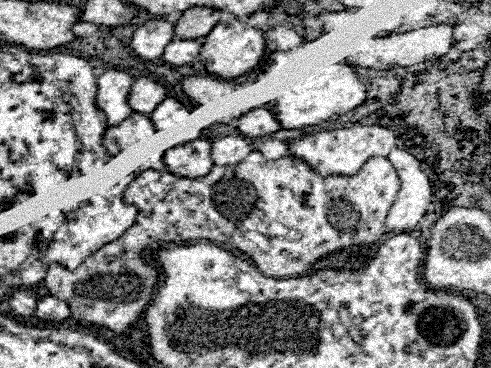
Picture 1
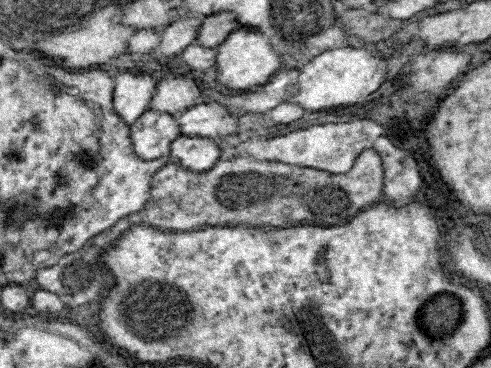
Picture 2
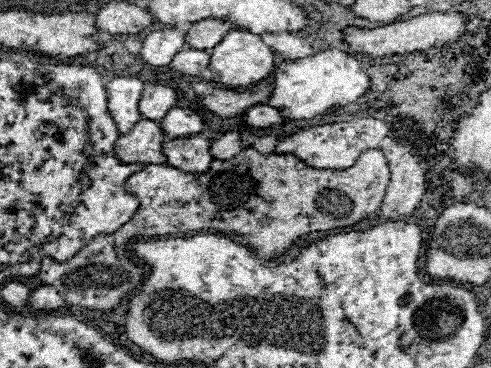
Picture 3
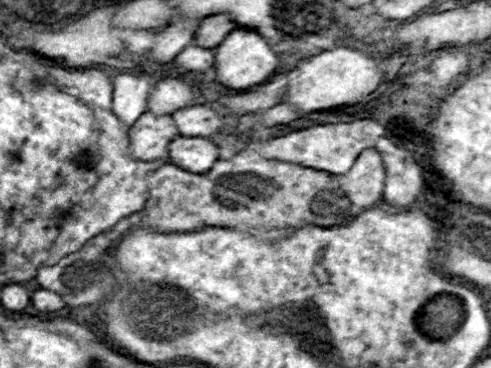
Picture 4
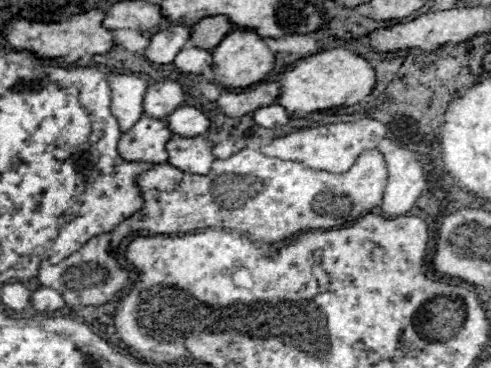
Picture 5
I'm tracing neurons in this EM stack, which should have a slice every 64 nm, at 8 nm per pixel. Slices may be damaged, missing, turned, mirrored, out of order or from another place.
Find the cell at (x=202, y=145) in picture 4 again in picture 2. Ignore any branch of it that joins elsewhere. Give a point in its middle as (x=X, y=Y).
(x=199, y=154)

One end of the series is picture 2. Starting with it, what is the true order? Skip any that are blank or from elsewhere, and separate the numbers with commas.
2, 4, 5, 3, 1

